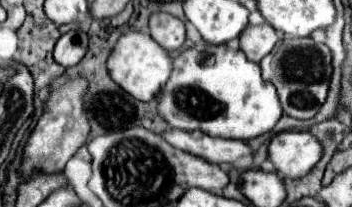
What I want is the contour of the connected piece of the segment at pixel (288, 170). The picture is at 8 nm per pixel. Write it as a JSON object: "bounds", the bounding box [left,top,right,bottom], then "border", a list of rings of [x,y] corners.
{"bounds":[269,132,323,178],"border":[[[279,132],[269,142],[269,160],[283,178],[305,176],[321,158],[323,148],[309,132]]]}

